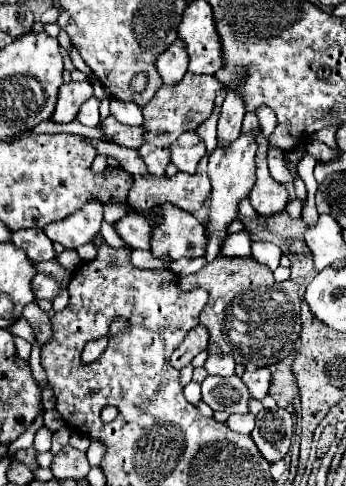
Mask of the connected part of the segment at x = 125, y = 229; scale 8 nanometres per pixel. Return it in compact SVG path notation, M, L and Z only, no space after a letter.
M138 211L134 215L126 215L116 223L118 235L132 247L132 249L148 249L150 237L154 229L154 215L146 211Z

